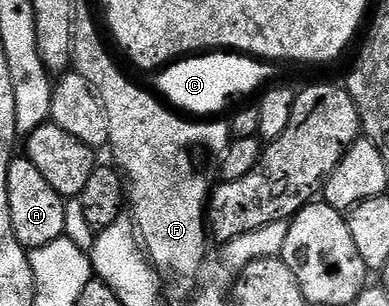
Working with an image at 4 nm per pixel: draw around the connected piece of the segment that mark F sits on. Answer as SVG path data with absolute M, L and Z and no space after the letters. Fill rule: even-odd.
M81 19L77 23L72 58L75 71L92 83L102 106L106 106L106 118L110 118L108 144L116 159L115 167L122 173L126 185L126 208L152 267L164 278L194 279L208 256L210 245L210 229L206 223L210 183L196 169L192 152L203 148L217 154L227 152L229 125L185 118L167 103L159 104L160 100L152 92L153 97L134 81L127 80L104 49L92 20Z

